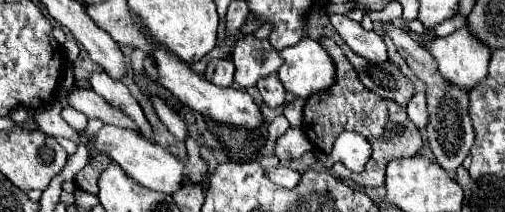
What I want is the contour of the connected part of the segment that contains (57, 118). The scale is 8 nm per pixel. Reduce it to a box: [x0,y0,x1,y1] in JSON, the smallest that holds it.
[34,100,81,145]

